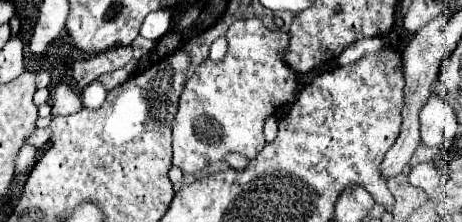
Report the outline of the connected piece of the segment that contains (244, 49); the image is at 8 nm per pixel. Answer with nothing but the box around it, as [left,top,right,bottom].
[173,19,299,173]

